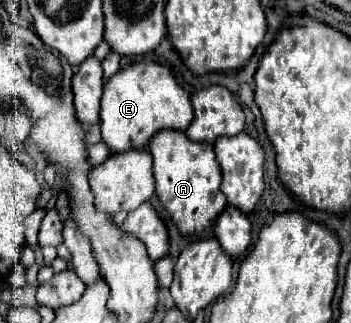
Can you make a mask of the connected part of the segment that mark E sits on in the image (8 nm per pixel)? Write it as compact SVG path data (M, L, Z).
M133 62L127 68L121 68L115 76L111 76L105 82L103 98L101 98L101 136L111 152L121 152L121 150L129 150L129 148L145 148L155 132L159 132L163 128L173 128L173 130L185 132L187 126L191 124L191 120L193 120L193 112L191 112L189 94L175 80L173 72L163 64Z

